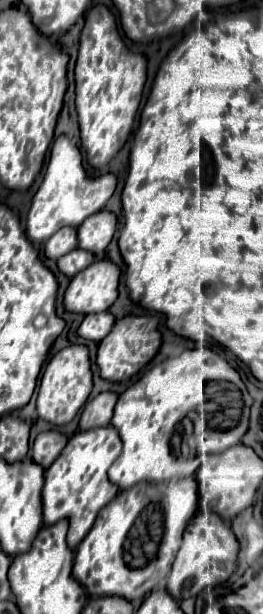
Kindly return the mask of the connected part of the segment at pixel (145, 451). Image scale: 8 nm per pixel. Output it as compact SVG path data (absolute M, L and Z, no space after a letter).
M197 347L153 365L135 385L119 395L111 425L123 441L123 451L109 469L109 479L113 483L127 489L139 481L169 481L187 475L187 463L179 463L171 451L171 437L175 425L203 401L209 381L227 381L239 385L239 389L247 389L239 373L219 353L209 347Z

